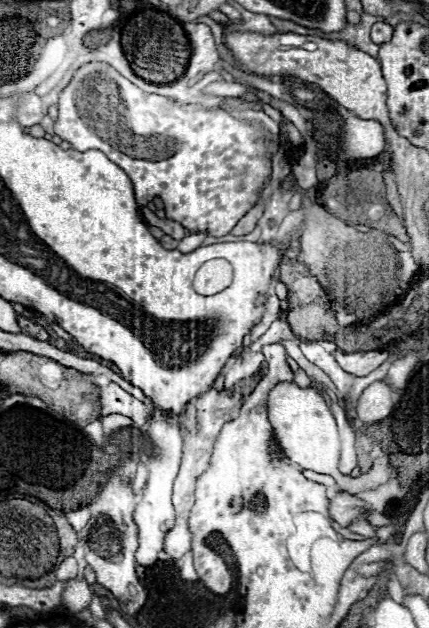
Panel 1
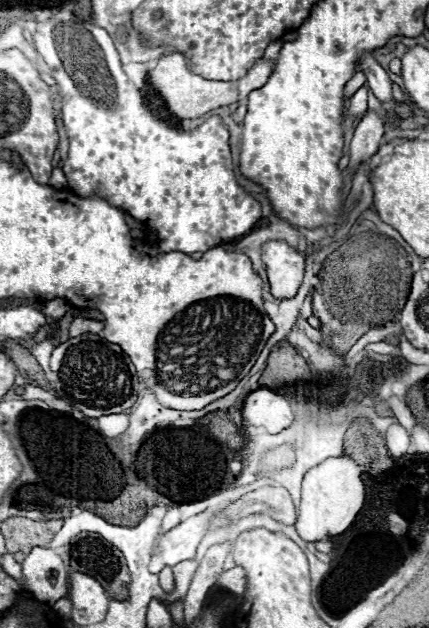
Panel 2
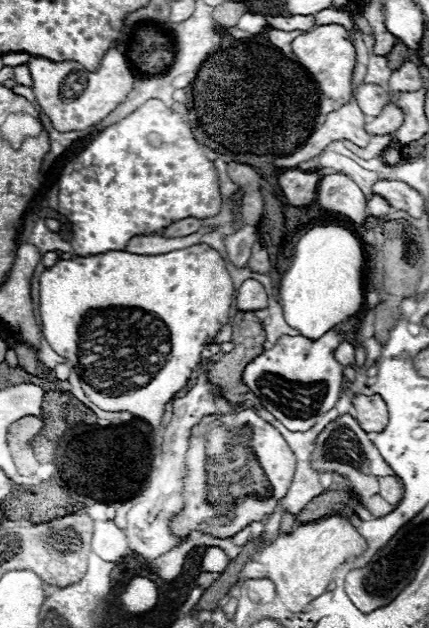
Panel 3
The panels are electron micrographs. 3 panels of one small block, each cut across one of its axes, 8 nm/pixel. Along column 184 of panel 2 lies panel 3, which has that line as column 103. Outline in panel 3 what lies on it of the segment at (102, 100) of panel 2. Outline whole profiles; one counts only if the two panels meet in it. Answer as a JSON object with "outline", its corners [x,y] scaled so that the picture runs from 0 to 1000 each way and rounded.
{"outline":[[[345,159],[289,191],[238,207],[172,255],[168,274],[140,280],[135,338],[168,357],[168,395],[182,404],[242,404],[256,398],[289,398],[303,379],[322,373],[373,369],[401,354],[429,347],[485,350],[508,344],[517,312],[508,296],[508,274],[499,258],[480,252],[476,232],[457,226],[443,201],[373,159]]]}

